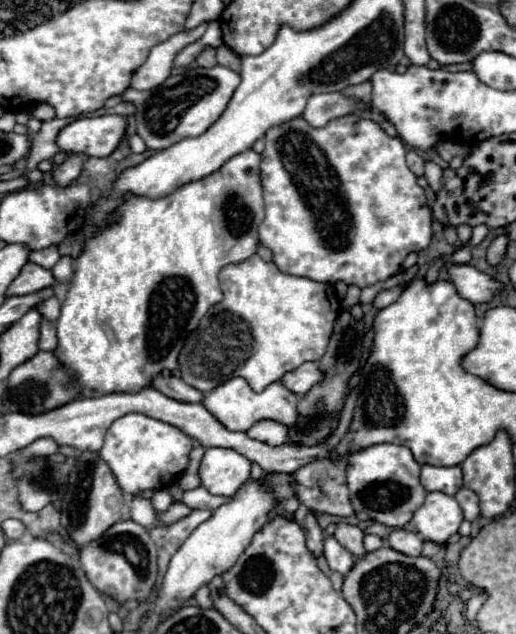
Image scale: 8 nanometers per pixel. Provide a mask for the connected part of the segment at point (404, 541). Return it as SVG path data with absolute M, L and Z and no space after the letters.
M395 529L389 539L387 539L389 547L393 547L395 551L403 553L403 555L411 555L417 557L423 551L423 539L419 537L419 533L415 531L407 531L407 529Z

